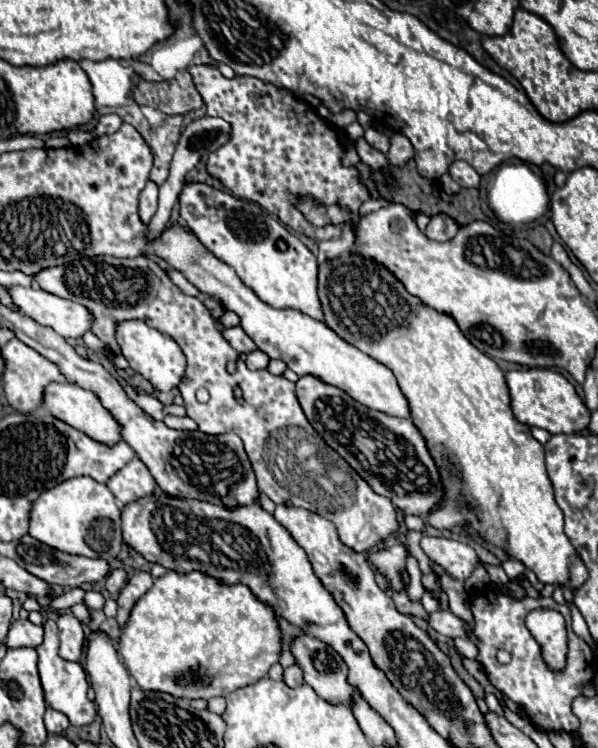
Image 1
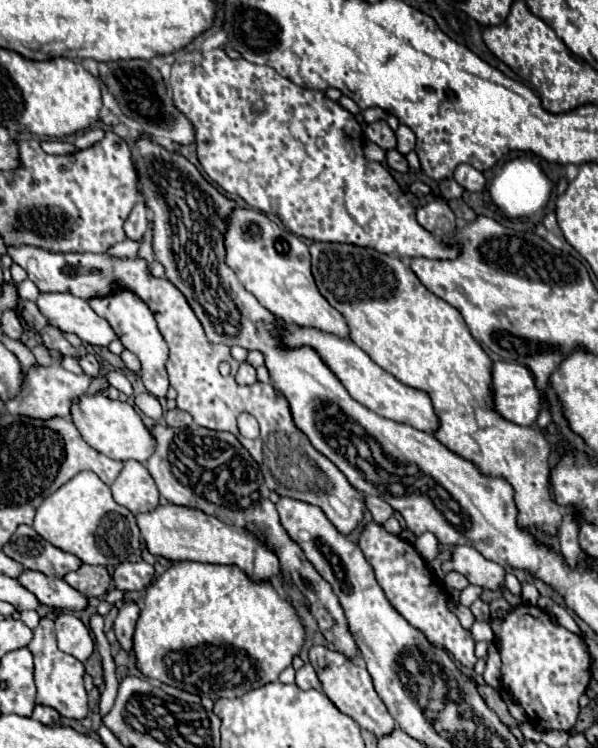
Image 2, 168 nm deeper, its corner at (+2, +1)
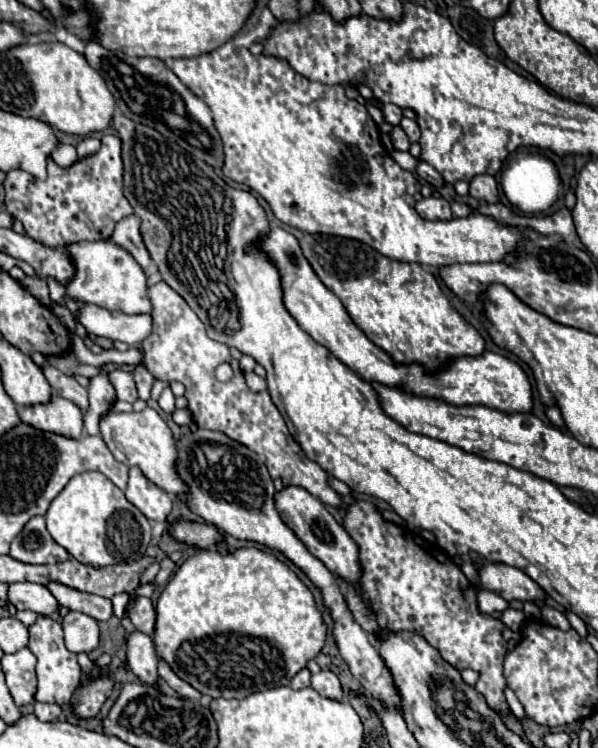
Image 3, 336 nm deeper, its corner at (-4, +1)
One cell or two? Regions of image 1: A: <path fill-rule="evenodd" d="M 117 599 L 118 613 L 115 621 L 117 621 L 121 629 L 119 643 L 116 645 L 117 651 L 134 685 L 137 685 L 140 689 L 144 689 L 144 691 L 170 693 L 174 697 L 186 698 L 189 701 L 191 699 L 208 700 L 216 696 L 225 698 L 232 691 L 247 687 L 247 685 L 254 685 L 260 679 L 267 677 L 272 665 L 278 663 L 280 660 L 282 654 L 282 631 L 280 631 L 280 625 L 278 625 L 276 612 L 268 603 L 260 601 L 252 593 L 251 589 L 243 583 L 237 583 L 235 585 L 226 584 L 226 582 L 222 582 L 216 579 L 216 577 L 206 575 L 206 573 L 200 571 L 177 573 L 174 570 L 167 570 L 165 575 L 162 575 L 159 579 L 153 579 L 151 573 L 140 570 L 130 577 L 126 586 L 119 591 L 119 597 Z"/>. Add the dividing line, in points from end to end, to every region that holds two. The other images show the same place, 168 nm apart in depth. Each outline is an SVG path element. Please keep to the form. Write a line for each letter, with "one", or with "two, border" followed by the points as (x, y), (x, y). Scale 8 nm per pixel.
A: two, border (153, 579), (151, 585), (133, 604), (127, 622), (121, 630)

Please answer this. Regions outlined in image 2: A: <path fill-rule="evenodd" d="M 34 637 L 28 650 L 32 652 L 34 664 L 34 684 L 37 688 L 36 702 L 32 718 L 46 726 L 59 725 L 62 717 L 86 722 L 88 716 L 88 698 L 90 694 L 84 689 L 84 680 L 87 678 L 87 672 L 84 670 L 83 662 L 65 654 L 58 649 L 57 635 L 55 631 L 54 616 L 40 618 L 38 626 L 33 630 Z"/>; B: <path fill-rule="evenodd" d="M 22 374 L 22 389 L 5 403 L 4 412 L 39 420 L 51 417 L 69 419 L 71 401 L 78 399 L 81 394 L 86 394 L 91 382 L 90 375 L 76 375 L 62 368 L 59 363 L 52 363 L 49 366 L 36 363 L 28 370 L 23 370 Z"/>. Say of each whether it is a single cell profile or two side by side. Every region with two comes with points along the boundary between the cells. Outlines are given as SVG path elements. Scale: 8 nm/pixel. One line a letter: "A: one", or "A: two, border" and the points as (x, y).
A: two, border (37, 704), (49, 705), (61, 715)
B: one

